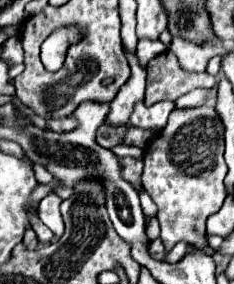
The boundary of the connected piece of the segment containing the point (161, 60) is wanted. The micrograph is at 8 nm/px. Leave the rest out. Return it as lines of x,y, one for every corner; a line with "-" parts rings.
164,51
148,63
148,81
146,81
146,105
158,101
176,101
178,97
194,89
210,89
212,75
208,73
190,73
178,65
178,57
172,51

